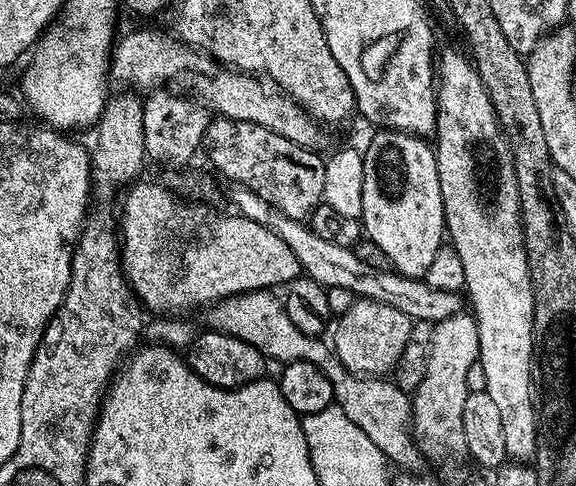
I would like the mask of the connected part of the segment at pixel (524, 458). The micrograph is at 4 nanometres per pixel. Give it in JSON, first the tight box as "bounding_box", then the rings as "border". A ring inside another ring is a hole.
{"bounding_box":[434,49,538,463],"border":[[[448,49],[438,57],[438,88],[436,90],[436,131],[434,134],[434,148],[436,151],[436,166],[438,167],[438,179],[442,187],[442,199],[444,200],[444,224],[447,236],[451,245],[456,248],[458,255],[462,255],[462,267],[466,271],[464,289],[466,297],[472,300],[470,306],[478,323],[478,343],[480,344],[480,356],[478,358],[479,372],[484,372],[483,392],[494,399],[498,406],[498,412],[502,418],[502,432],[506,438],[506,451],[509,458],[516,463],[528,463],[536,456],[536,418],[538,416],[538,401],[534,396],[534,350],[532,347],[532,324],[534,323],[534,291],[532,290],[532,280],[530,279],[530,267],[528,266],[528,256],[524,250],[524,226],[520,214],[520,187],[518,185],[518,175],[516,174],[516,163],[512,158],[512,147],[504,128],[498,123],[494,107],[490,103],[490,95],[486,93],[486,87],[478,75],[475,65],[472,64],[467,52],[459,53],[456,49]],[[476,165],[480,165],[481,173],[476,177]]]}

